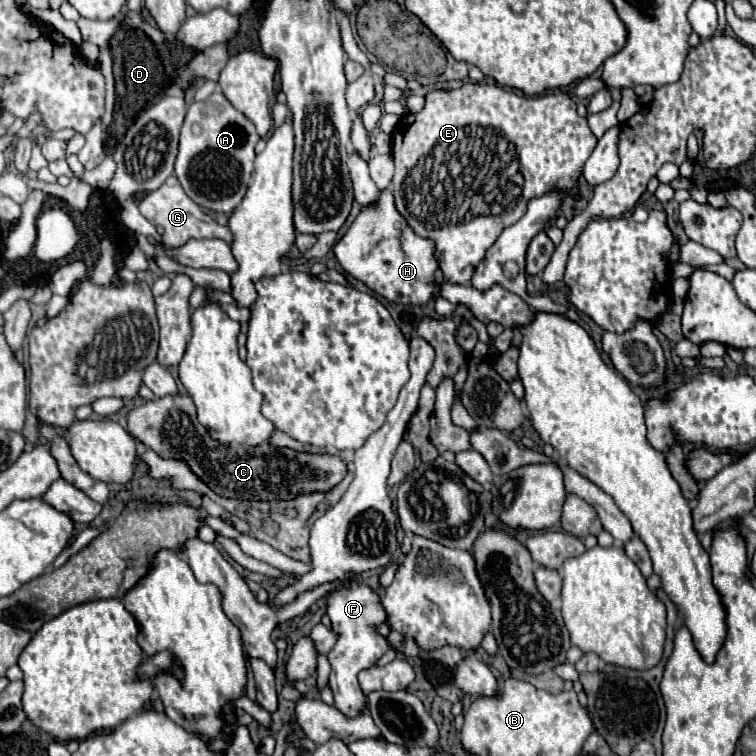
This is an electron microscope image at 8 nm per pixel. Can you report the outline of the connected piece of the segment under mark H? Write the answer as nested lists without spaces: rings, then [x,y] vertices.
[[[389,189],[381,191],[377,207],[361,209],[361,213],[357,215],[357,219],[349,227],[349,231],[333,247],[333,251],[335,251],[337,261],[341,263],[341,267],[349,275],[353,275],[355,279],[363,281],[369,289],[373,289],[375,293],[379,293],[381,297],[385,297],[387,301],[393,301],[393,303],[401,303],[401,305],[425,305],[429,299],[435,297],[437,283],[443,281],[441,277],[437,277],[437,269],[439,267],[437,267],[437,261],[435,261],[435,255],[433,255],[433,251],[435,251],[433,241],[413,235],[413,229],[405,223],[405,219],[401,219],[399,211],[395,209],[393,193]]]

